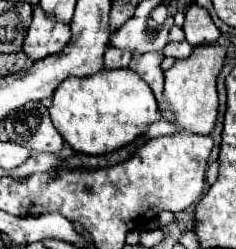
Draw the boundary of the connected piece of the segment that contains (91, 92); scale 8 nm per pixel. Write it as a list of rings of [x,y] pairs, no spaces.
[[[102,69],[96,75],[88,77],[68,77],[64,79],[52,97],[50,117],[58,133],[64,137],[64,141],[78,153],[86,155],[106,155],[110,151],[116,151],[128,143],[132,143],[136,137],[144,133],[144,127],[148,123],[154,123],[158,115],[158,103],[154,99],[154,93],[150,87],[136,75],[132,69]]]

